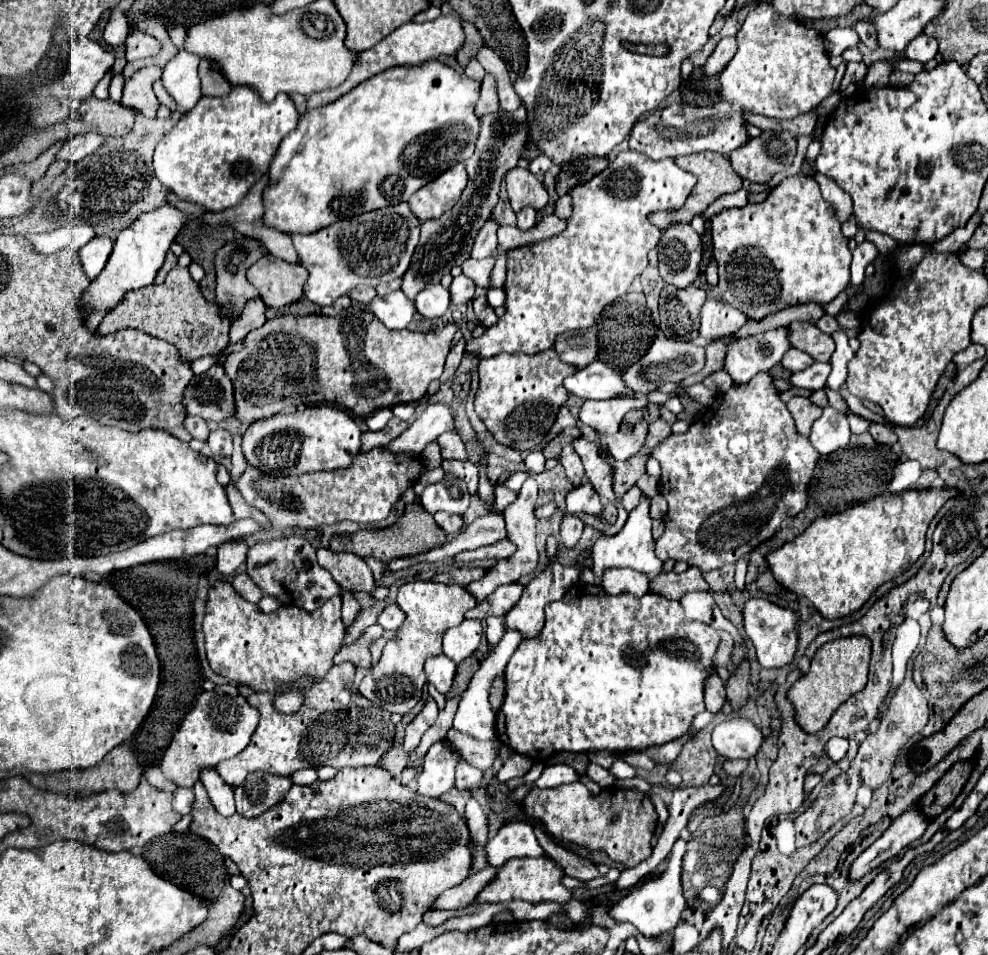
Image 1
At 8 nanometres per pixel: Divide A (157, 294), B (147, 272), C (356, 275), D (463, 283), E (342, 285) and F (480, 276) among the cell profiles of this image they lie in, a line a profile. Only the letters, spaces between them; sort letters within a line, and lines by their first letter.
A
B
C E
D
F

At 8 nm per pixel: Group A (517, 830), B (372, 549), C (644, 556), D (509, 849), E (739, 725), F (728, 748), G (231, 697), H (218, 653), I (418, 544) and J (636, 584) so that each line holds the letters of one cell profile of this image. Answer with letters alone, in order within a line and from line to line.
A D
B I
C
E F
G
H
J

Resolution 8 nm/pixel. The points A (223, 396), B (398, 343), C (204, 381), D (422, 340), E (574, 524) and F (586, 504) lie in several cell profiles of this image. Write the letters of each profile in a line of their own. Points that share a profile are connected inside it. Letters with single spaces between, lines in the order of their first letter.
A C
B D
E
F

